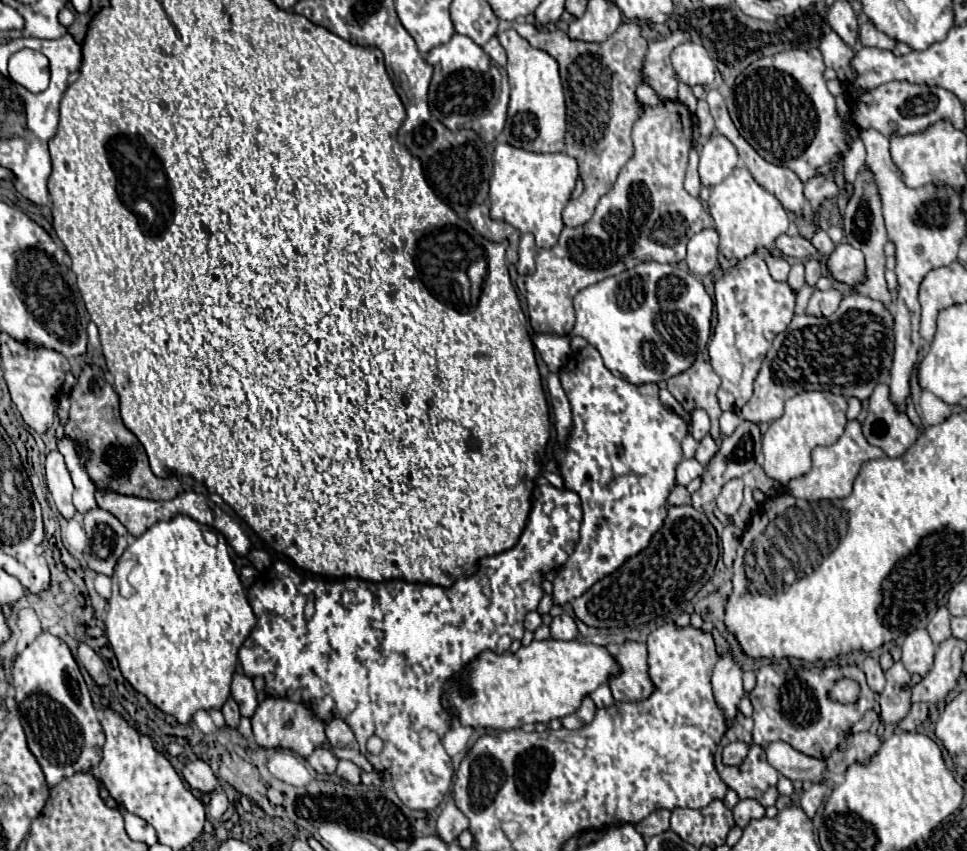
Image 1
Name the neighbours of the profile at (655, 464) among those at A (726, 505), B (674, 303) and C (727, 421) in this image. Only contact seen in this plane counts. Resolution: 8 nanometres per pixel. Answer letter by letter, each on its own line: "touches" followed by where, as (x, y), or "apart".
A: apart
B: touches (618, 375)
C: apart

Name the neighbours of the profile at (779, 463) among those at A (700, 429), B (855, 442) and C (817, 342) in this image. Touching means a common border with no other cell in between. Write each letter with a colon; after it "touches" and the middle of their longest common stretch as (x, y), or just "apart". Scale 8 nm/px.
A: apart
B: touches (811, 454)
C: touches (802, 392)

